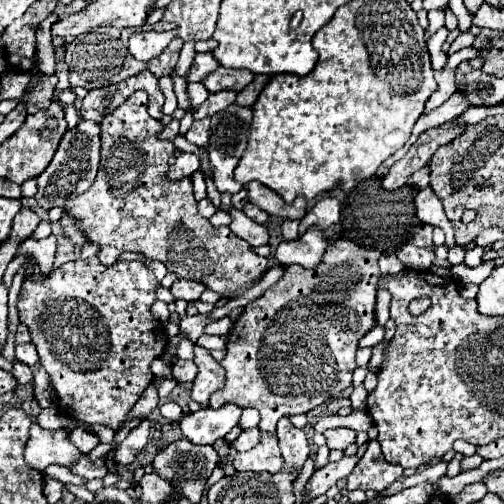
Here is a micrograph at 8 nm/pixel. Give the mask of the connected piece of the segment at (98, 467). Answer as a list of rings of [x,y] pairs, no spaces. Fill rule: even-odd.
[[[83,456],[73,468],[71,468],[73,474],[81,476],[85,482],[89,480],[103,480],[105,474],[107,474],[107,466],[105,466],[105,460],[99,458],[95,462],[91,462],[87,456]]]

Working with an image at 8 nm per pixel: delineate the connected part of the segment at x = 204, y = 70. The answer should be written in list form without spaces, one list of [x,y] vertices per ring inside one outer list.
[[[203,52],[203,54],[197,54],[191,68],[189,68],[189,76],[187,76],[187,82],[201,82],[207,74],[215,72],[219,68],[219,62],[217,58],[211,54],[211,52]]]

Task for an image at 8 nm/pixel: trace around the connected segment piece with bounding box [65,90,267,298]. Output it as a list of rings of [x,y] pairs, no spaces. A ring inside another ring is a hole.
[[[137,90],[119,108],[101,120],[101,164],[93,186],[65,204],[65,212],[75,220],[89,242],[99,244],[101,264],[115,264],[121,252],[139,252],[149,260],[159,260],[177,278],[197,280],[205,288],[227,298],[267,270],[267,258],[235,236],[229,226],[215,228],[197,212],[191,178],[169,180],[167,160],[175,146],[159,138],[165,124],[147,114],[147,96]]]

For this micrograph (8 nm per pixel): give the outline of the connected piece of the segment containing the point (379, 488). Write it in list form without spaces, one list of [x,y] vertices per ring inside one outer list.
[[[371,440],[369,446],[367,446],[367,452],[357,462],[357,466],[353,468],[353,472],[347,476],[347,488],[349,490],[355,490],[355,488],[369,490],[371,488],[375,492],[383,492],[401,474],[403,474],[403,468],[395,466],[395,464],[389,464],[383,458],[379,442]]]

